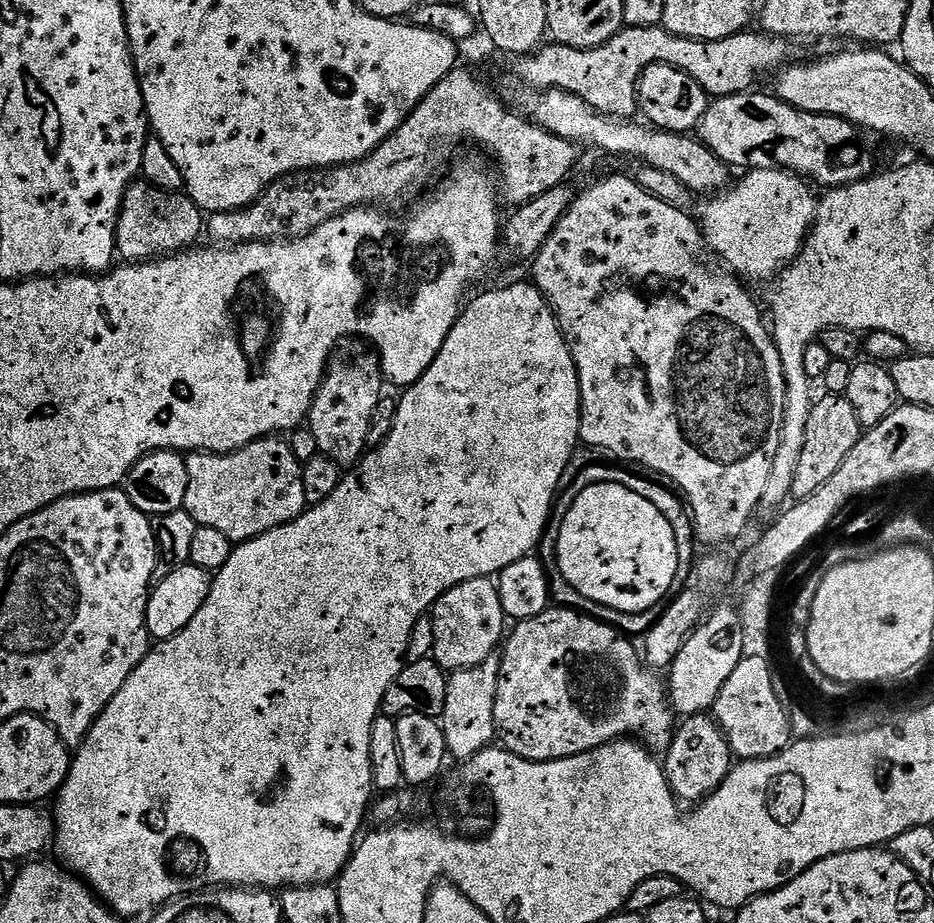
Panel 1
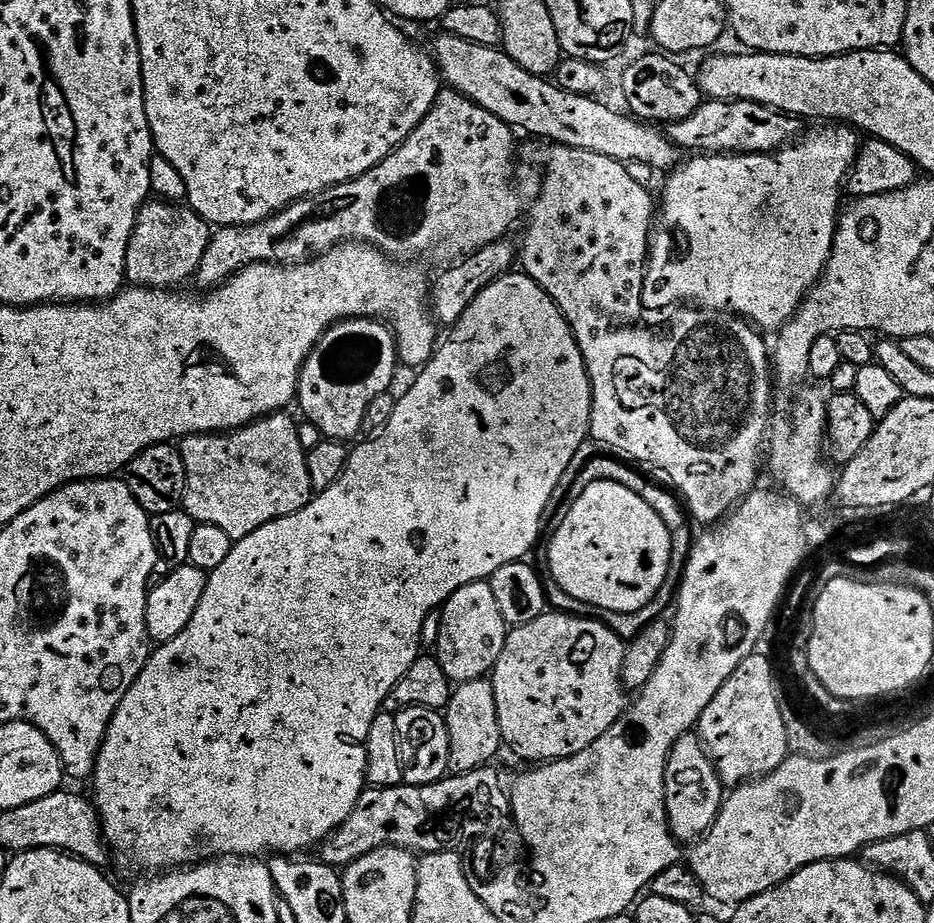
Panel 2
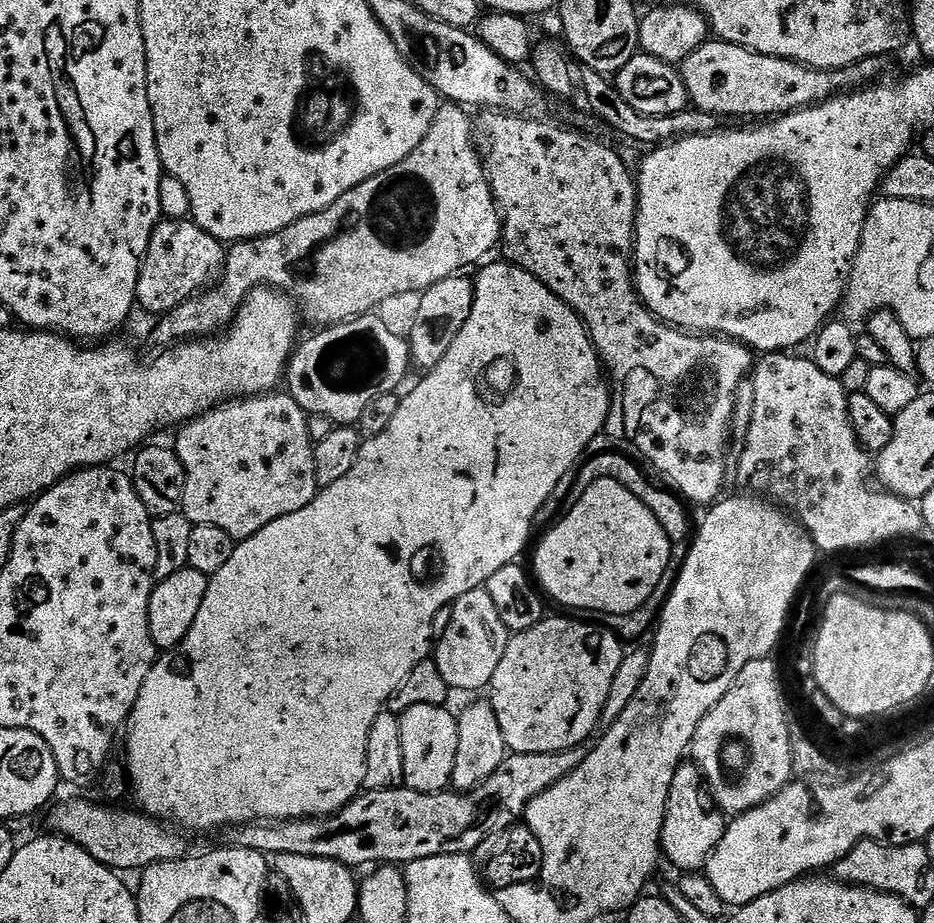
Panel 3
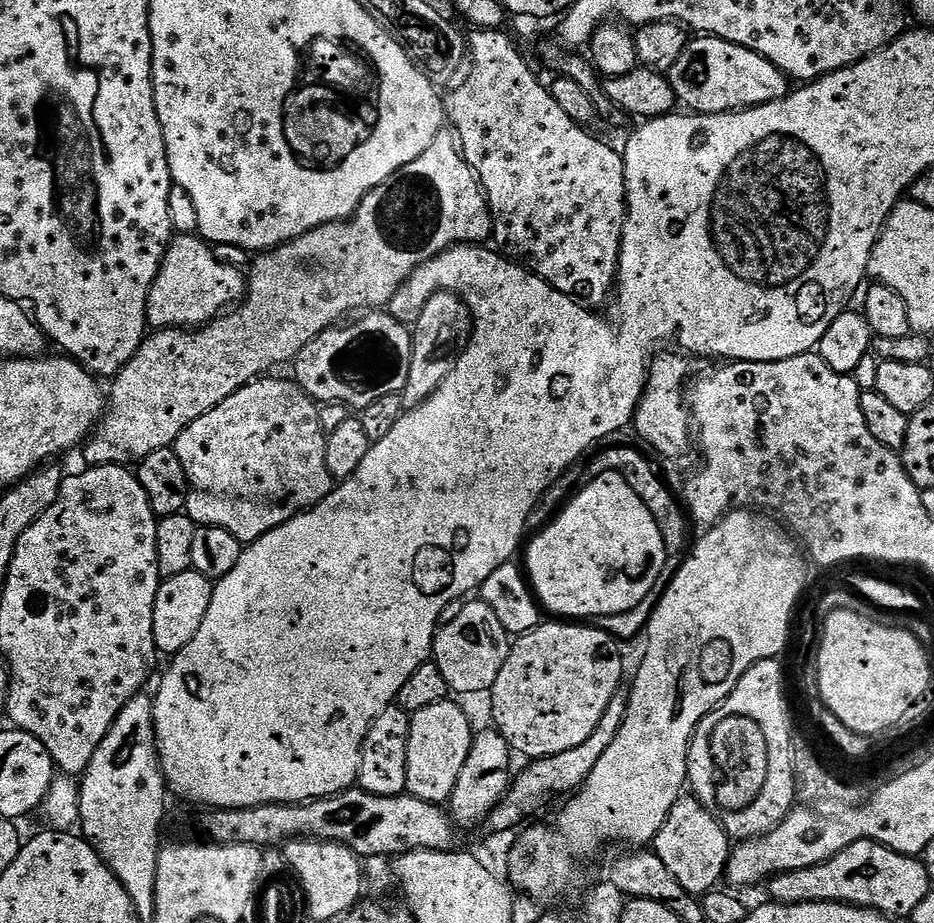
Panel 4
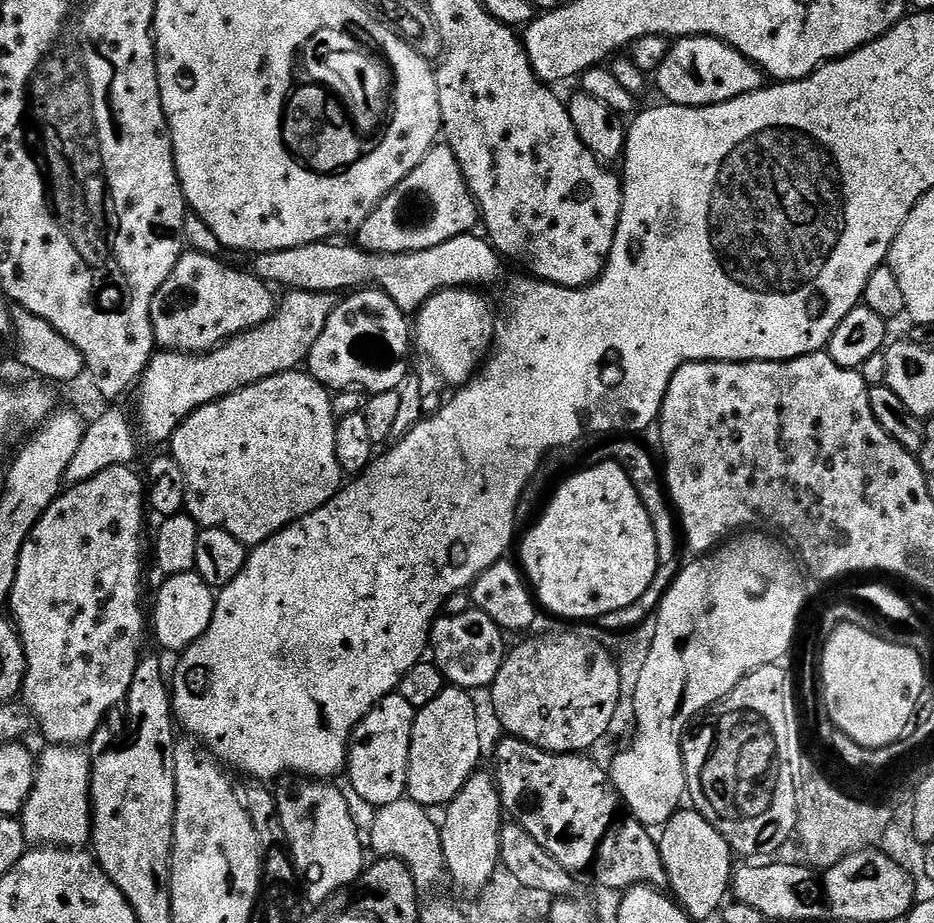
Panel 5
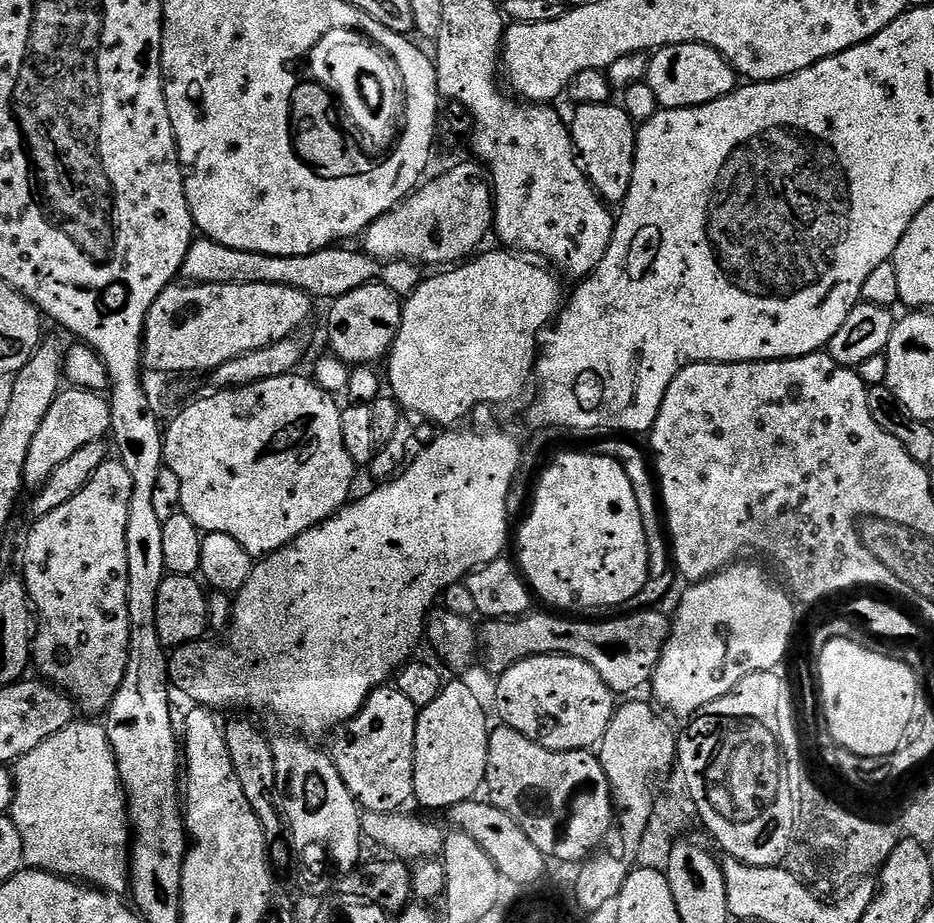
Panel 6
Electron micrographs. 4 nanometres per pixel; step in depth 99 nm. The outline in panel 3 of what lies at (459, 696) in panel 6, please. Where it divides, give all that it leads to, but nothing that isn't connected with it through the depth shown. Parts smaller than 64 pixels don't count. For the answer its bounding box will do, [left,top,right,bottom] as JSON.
[399,706,458,792]

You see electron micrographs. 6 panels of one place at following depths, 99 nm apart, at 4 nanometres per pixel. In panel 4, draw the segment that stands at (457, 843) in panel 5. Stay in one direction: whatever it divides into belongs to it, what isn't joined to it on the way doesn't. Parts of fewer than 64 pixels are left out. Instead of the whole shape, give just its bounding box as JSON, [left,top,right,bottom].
[450,726,512,825]

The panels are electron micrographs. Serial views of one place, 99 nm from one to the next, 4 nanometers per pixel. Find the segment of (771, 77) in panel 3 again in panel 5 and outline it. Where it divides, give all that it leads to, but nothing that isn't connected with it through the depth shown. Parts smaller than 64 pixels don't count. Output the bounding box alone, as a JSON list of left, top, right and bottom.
[654,36,766,108]

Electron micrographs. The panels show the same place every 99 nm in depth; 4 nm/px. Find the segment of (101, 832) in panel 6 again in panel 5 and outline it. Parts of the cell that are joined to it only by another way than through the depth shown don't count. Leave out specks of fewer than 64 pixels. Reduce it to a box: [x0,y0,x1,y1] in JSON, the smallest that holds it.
[18,746,92,850]

